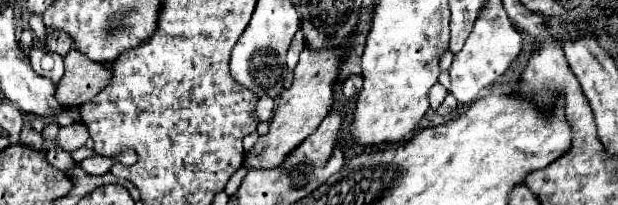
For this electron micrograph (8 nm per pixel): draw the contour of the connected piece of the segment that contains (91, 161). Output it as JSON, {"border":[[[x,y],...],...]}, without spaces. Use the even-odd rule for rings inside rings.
{"border":[[[93,155],[81,161],[81,167],[89,173],[89,175],[103,175],[111,169],[113,159],[111,157],[101,157],[101,155]]]}

